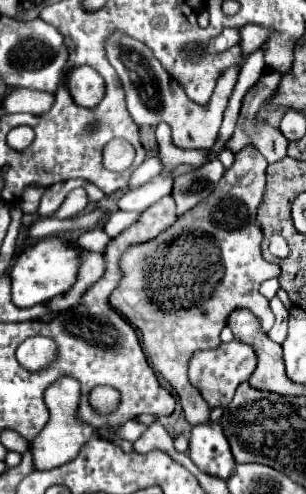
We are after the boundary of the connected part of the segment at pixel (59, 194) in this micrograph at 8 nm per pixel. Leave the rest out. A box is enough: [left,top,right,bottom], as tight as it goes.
[39,178,88,217]

